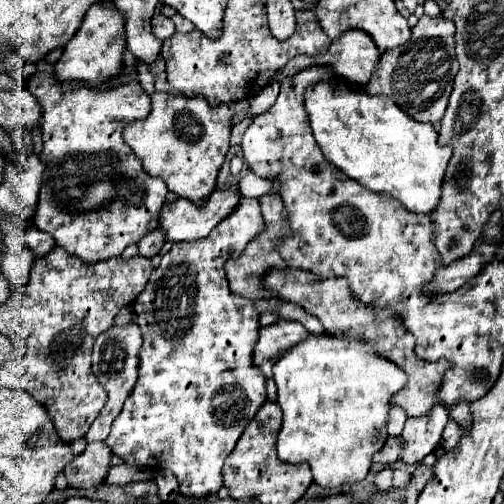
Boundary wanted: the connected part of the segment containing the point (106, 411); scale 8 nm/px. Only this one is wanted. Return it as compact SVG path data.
M130 321L122 327L114 325L108 331L98 335L98 339L94 343L94 353L92 353L92 371L98 377L98 381L102 383L102 387L108 391L108 403L104 405L104 409L100 411L100 415L96 417L96 421L92 423L92 427L88 429L88 433L84 437L88 443L104 441L108 437L112 421L120 413L120 409L122 409L124 401L128 399L128 395L132 393L132 389L136 385L136 377L138 377L138 363L140 363L138 351L140 351L140 345L142 345L142 333L140 333L140 327L134 321Z

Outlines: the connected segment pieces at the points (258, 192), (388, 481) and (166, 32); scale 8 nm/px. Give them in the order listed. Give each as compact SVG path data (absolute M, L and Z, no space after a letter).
M252 171L240 179L238 187L240 187L240 193L244 197L254 197L254 199L260 199L264 193L276 193L276 195L280 195L280 183L276 179L258 177Z
M384 469L376 473L376 485L380 491L390 491L392 489L392 469Z
M160 11L158 13L154 13L154 17L152 17L152 33L158 37L158 39L168 39L172 33L174 33L174 23L172 23L172 19L168 19L168 17L164 17Z

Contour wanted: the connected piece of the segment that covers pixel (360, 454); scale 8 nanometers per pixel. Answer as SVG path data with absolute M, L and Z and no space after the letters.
M308 335L308 339L304 339L302 343L298 343L296 347L288 349L274 365L274 381L276 381L276 387L278 387L278 405L282 407L284 411L284 423L282 423L282 431L278 435L278 457L286 463L308 463L312 473L314 473L314 481L324 487L324 489L334 489L334 487L340 487L340 485L346 485L346 483L358 483L362 481L368 471L370 471L370 465L372 465L372 455L378 453L386 439L388 439L388 411L390 411L390 399L392 395L396 395L406 383L408 383L408 377L404 375L404 371L394 365L392 361L388 359L382 359L382 357L376 357L374 353L370 353L370 349L360 343L360 341L350 341L346 337L334 337L334 335L322 335L322 337L316 337L316 335Z

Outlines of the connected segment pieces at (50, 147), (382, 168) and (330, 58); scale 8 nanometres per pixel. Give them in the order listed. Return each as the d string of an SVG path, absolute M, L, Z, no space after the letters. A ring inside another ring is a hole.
M40 61L38 73L28 81L30 93L42 103L42 139L44 139L44 179L40 187L40 197L36 205L34 225L40 231L50 233L56 239L56 245L68 251L70 255L80 257L86 263L104 261L110 257L120 257L122 251L138 243L144 235L158 229L158 213L160 205L164 205L164 197L168 187L162 179L150 177L144 173L140 161L132 153L132 149L124 143L122 131L128 123L148 117L150 113L150 97L142 89L140 83L126 83L112 89L88 89L76 87L72 91L62 91L62 83L54 77L54 67Z
M318 81L304 93L304 107L314 131L314 137L324 153L324 157L342 169L348 177L358 181L362 187L370 191L380 191L396 197L408 211L414 213L432 213L440 199L442 181L446 165L452 157L450 147L438 145L438 133L428 123L418 123L408 117L398 105L380 97L380 95L366 95L364 91L350 89L342 83L332 81Z
M348 31L342 37L338 37L336 41L332 41L332 45L328 47L328 51L320 57L294 57L288 65L284 65L284 69L280 69L280 73L276 73L276 81L282 81L284 77L292 77L296 73L300 73L302 69L308 67L316 67L316 65L328 65L336 71L336 75L348 79L354 85L368 85L368 81L372 79L372 73L376 71L376 61L380 61L380 51L376 49L374 41L364 33L364 31ZM306 59L306 63L304 63Z

